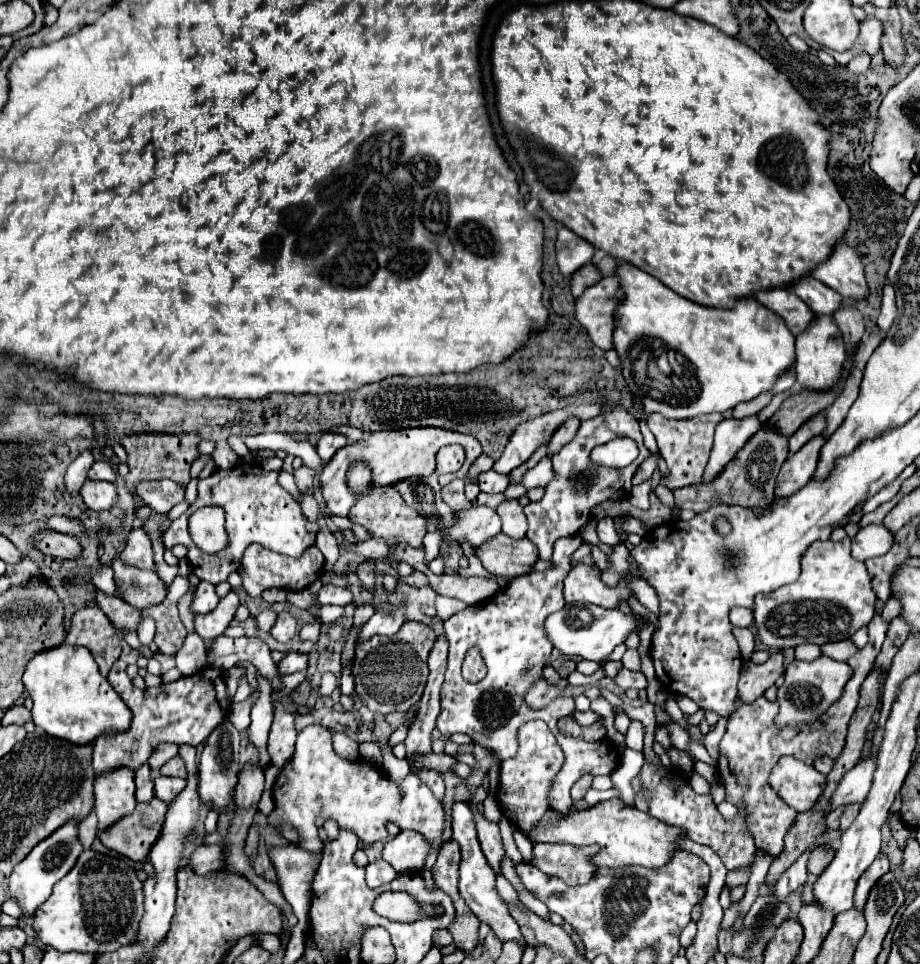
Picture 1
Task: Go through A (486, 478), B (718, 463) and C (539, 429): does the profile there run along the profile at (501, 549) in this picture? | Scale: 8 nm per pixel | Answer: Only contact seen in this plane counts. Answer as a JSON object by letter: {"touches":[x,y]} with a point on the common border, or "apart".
{"A":"apart","B":"apart","C":"apart"}

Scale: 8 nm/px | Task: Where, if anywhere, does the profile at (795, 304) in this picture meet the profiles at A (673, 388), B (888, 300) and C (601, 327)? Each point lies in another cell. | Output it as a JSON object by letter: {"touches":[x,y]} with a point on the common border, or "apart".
{"A":{"touches":[777,315]},"B":"apart","C":"apart"}

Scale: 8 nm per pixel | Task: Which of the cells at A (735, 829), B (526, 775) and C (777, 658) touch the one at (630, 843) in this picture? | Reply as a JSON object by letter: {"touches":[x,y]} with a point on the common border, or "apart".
{"A":{"touches":[665,822]},"B":{"touches":[538,823]},"C":"apart"}

